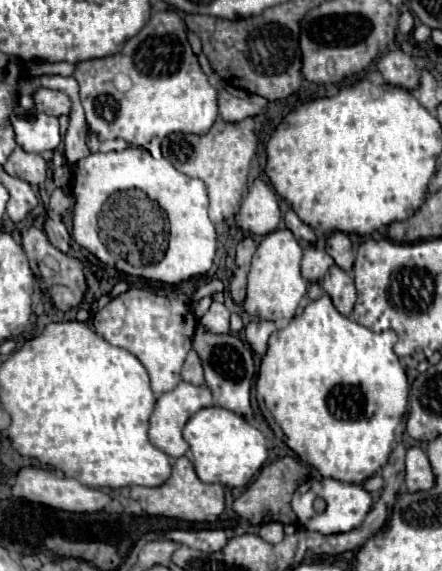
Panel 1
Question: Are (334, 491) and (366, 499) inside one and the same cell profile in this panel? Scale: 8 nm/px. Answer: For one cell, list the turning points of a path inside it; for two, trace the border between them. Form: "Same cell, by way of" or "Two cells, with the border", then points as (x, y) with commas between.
Same cell, by way of (354, 490)

